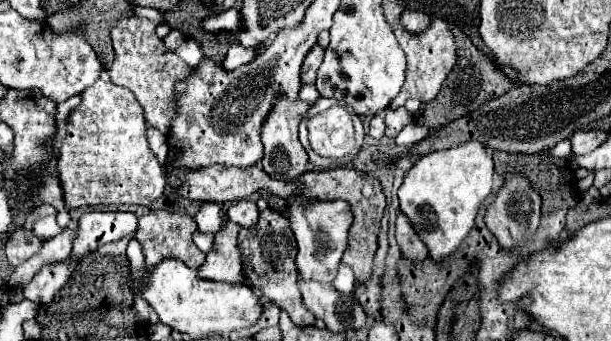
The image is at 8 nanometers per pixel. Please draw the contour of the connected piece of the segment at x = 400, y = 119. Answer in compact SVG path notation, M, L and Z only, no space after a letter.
M396 108L396 110L386 110L386 136L394 138L406 124L412 122L412 114L406 108Z

